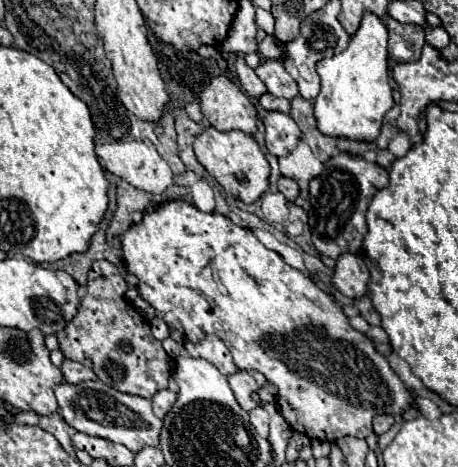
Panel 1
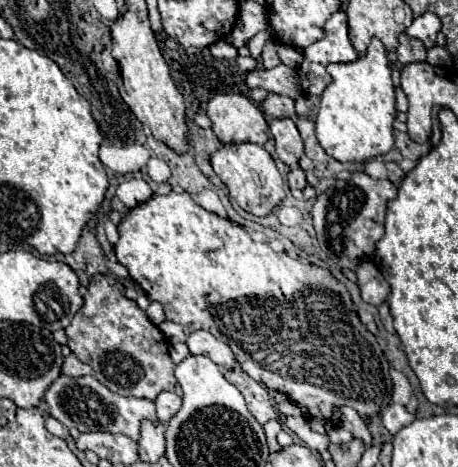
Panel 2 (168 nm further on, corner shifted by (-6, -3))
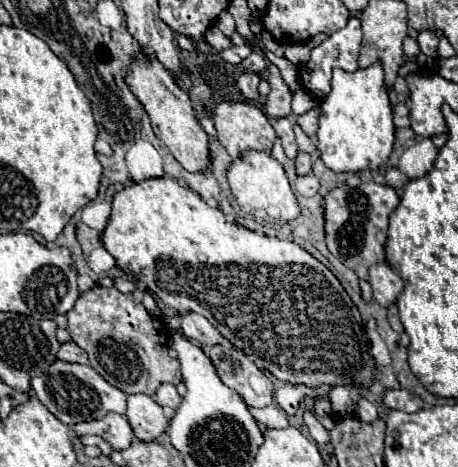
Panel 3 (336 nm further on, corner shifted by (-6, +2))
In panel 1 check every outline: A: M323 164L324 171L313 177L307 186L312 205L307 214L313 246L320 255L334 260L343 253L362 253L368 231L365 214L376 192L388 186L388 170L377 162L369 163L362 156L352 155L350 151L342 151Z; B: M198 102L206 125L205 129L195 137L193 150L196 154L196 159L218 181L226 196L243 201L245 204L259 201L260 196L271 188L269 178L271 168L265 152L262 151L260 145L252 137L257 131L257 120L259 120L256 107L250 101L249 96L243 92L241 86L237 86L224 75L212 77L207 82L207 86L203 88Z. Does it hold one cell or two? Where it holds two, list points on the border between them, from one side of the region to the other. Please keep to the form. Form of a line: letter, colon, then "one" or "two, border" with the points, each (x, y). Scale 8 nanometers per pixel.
A: one
B: two, border (206, 125), (211, 125), (220, 130), (243, 130), (252, 135)

